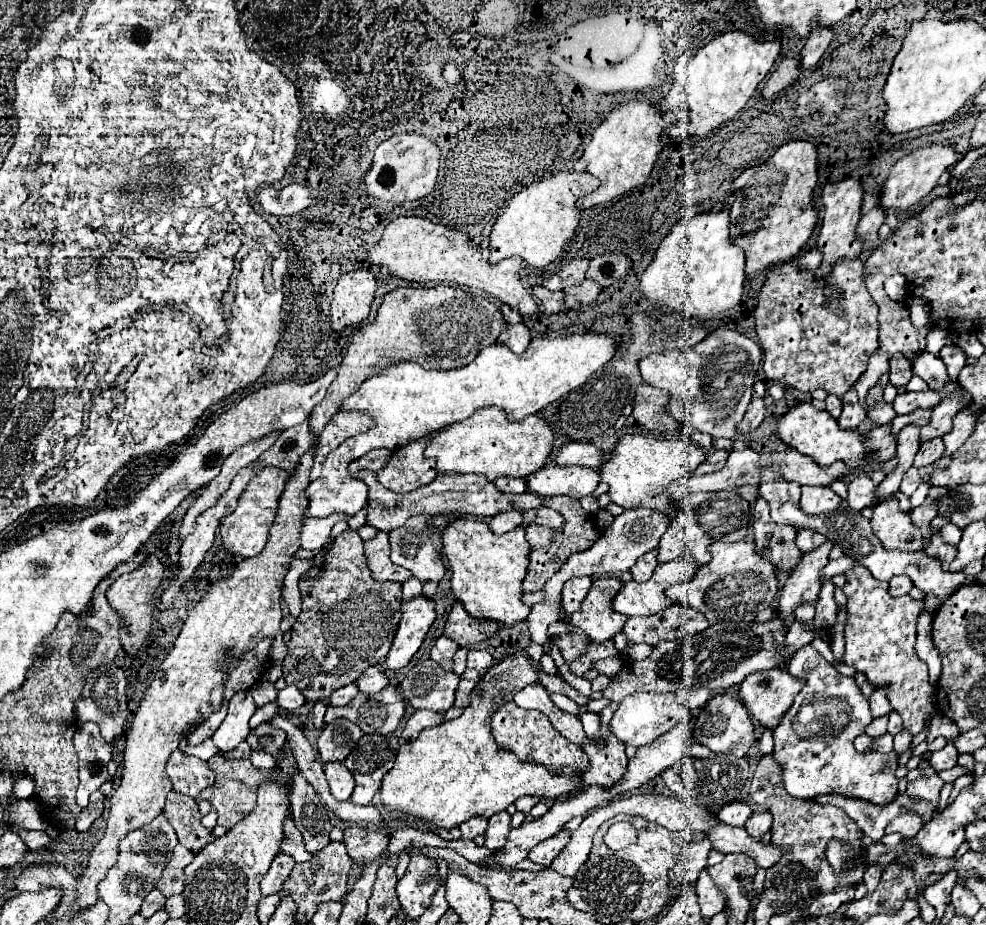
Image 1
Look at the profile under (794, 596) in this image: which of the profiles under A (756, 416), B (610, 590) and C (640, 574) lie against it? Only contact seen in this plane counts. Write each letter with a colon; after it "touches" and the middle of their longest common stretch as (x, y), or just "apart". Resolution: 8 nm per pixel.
A: apart
B: apart
C: apart

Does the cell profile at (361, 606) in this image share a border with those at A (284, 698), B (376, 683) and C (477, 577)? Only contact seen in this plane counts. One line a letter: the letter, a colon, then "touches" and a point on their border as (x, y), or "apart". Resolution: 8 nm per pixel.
A: touches (299, 690)
B: touches (364, 671)
C: apart

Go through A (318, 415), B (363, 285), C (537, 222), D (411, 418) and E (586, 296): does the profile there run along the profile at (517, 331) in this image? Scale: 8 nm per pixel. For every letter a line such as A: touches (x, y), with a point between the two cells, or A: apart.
A: touches (501, 331)
B: apart
C: apart
D: touches (511, 349)
E: apart

